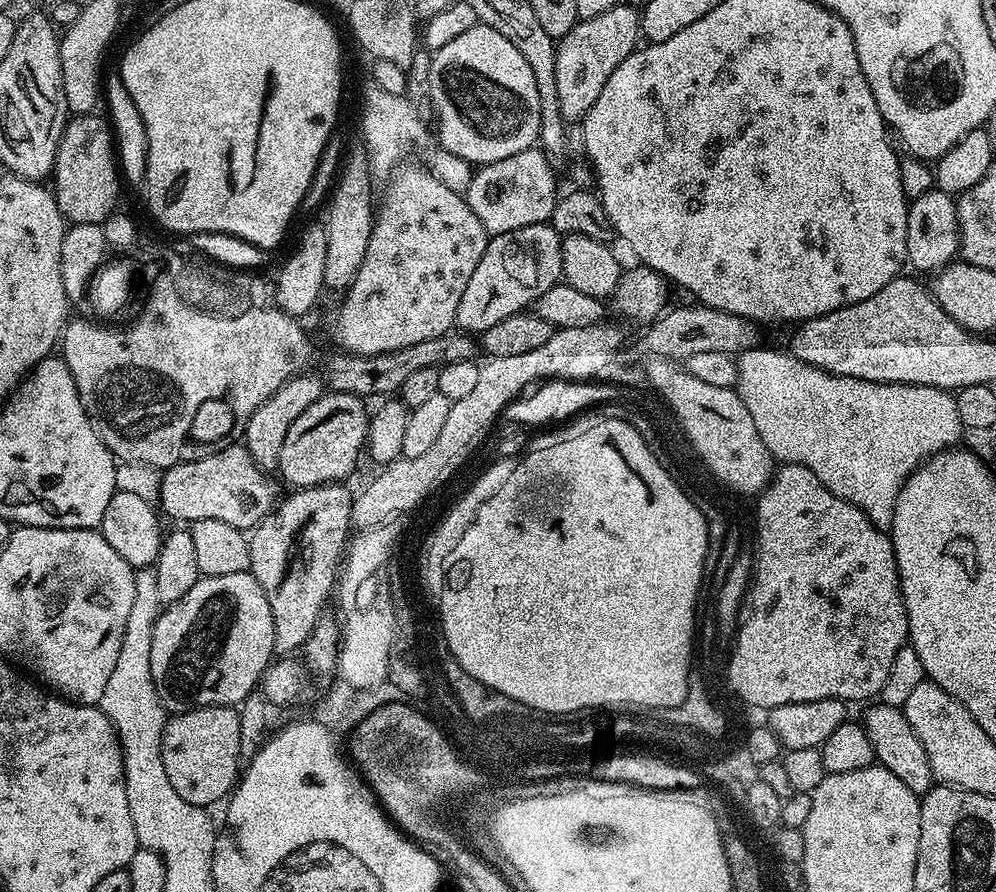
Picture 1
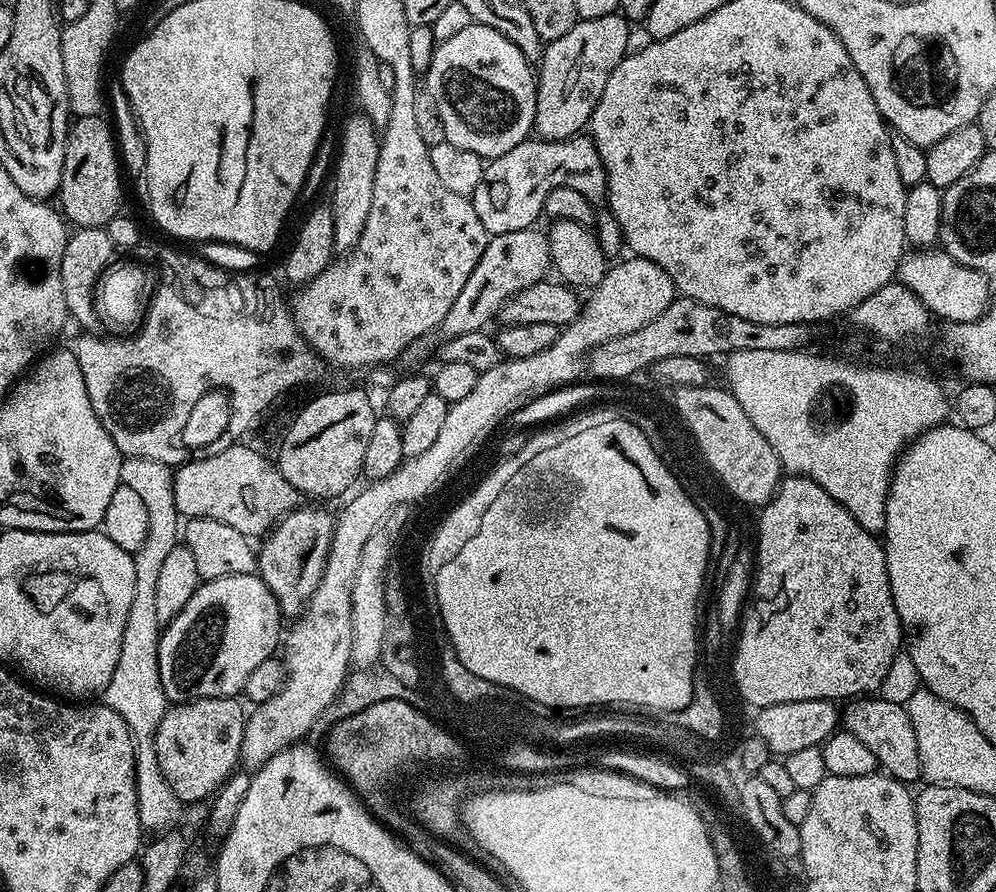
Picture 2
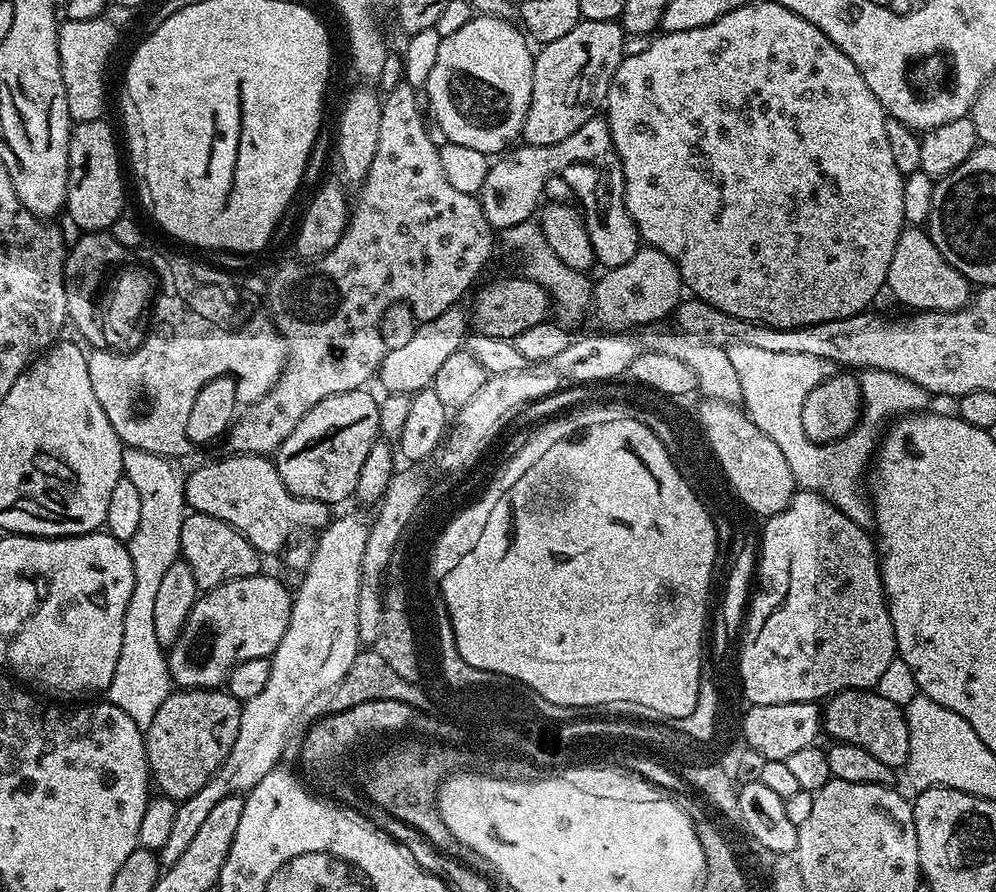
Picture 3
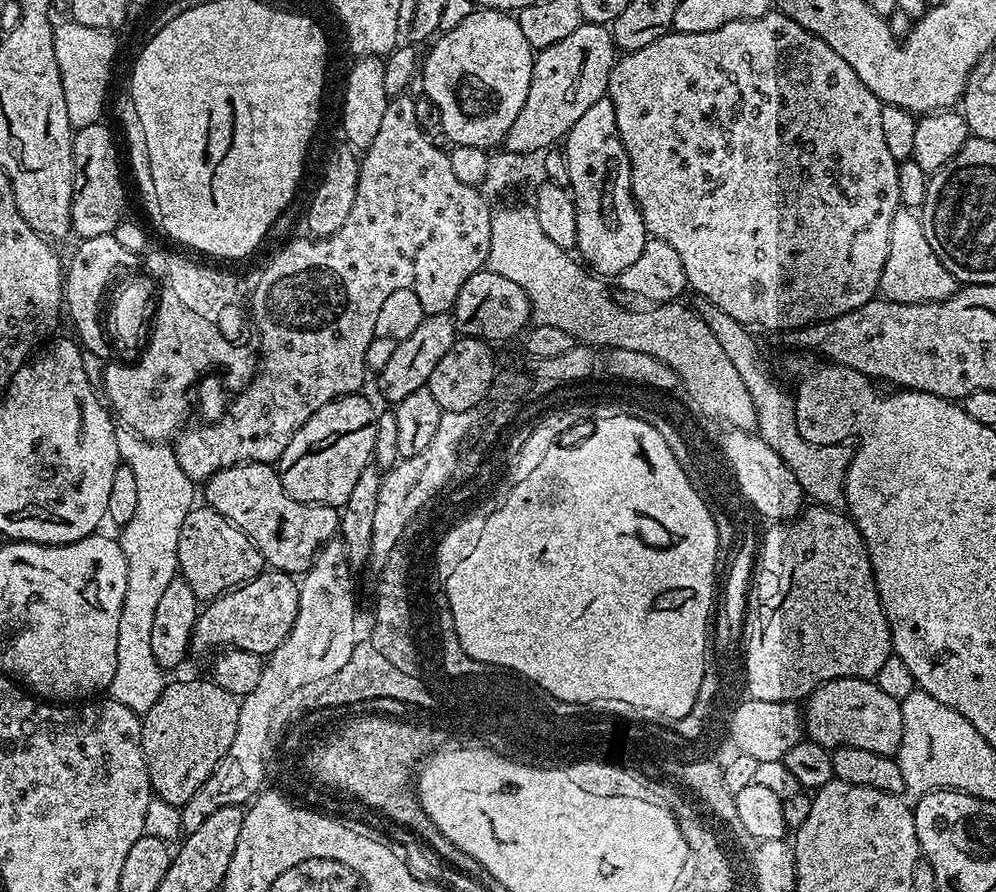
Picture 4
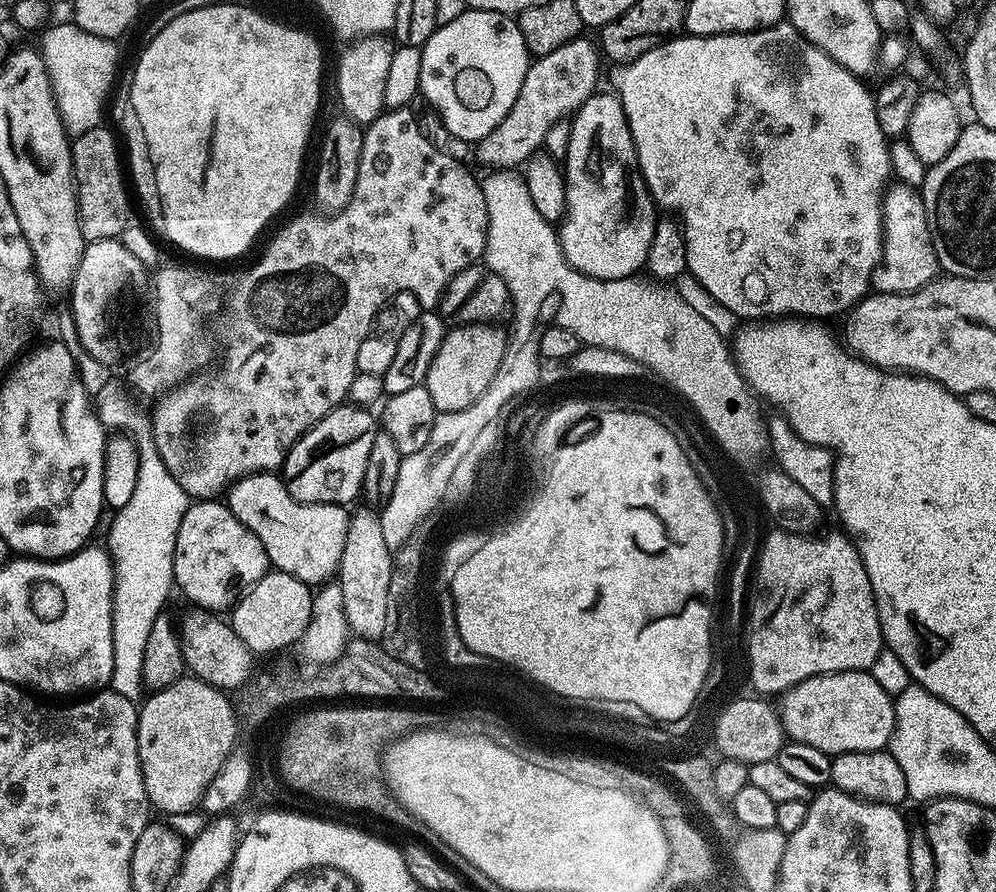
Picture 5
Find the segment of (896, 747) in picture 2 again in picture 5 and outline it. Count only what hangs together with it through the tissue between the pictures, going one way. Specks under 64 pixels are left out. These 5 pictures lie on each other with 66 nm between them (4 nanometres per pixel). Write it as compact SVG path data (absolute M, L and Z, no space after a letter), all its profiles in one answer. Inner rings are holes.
M871 671L831 672L806 678L798 686L783 693L783 700L782 719L789 741L814 746L814 750L822 750L831 757L843 752L882 752L889 747L892 731L896 725L896 705L893 697L878 686Z

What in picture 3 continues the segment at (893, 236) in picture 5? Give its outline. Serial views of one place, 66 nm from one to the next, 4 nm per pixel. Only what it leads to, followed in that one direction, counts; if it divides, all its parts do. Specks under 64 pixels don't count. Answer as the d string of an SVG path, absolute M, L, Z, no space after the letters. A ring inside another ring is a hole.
M908 226L900 233L898 246L894 248L894 258L888 271L887 291L892 291L892 296L900 304L905 304L905 309L916 312L953 312L968 305L974 295L974 288L970 281L963 276L957 268L950 266L946 258L934 246L934 242L928 236L927 231L920 226Z

